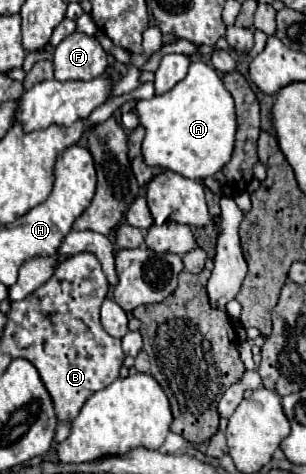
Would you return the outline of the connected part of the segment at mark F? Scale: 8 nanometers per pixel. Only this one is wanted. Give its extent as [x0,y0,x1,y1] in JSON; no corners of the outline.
[54,33,106,81]

